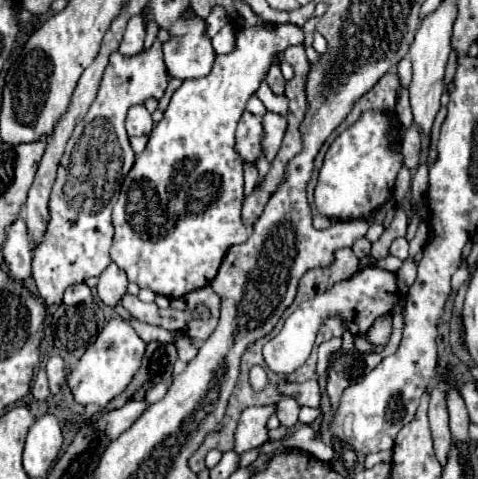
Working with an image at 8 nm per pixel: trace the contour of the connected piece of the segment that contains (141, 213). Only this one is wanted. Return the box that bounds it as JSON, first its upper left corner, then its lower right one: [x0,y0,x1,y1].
[111,23,303,299]

